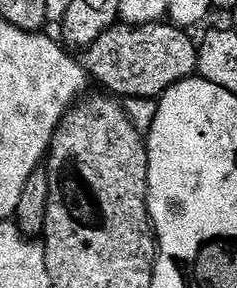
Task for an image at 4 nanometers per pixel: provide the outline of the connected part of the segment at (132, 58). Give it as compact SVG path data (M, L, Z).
M116 23L116 25L111 29L106 29L99 38L93 42L89 48L82 50L81 53L81 64L83 70L87 73L88 78L92 82L95 81L99 85L104 85L106 92L108 94L114 95L116 98L122 99L125 97L153 97L160 98L163 96L163 93L169 87L173 87L177 83L181 83L185 79L196 76L198 67L199 67L199 46L197 44L196 38L191 38L192 34L186 29L179 28L178 25L173 25L170 23L156 23L153 25L125 25L122 23Z

